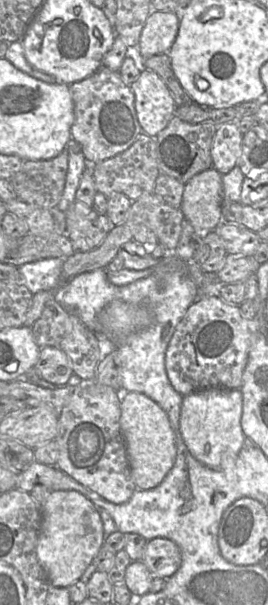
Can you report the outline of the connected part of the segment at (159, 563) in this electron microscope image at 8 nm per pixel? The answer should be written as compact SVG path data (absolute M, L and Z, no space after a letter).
M155 538L147 541L142 562L153 578L168 579L181 566L181 551L172 540Z

